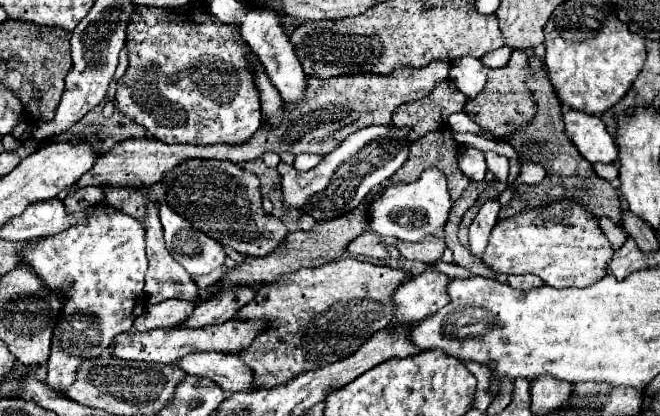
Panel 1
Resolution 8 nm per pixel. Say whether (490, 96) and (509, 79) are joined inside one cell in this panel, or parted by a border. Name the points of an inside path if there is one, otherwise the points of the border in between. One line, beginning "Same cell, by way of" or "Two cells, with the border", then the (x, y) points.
Same cell, by way of (489, 95)

